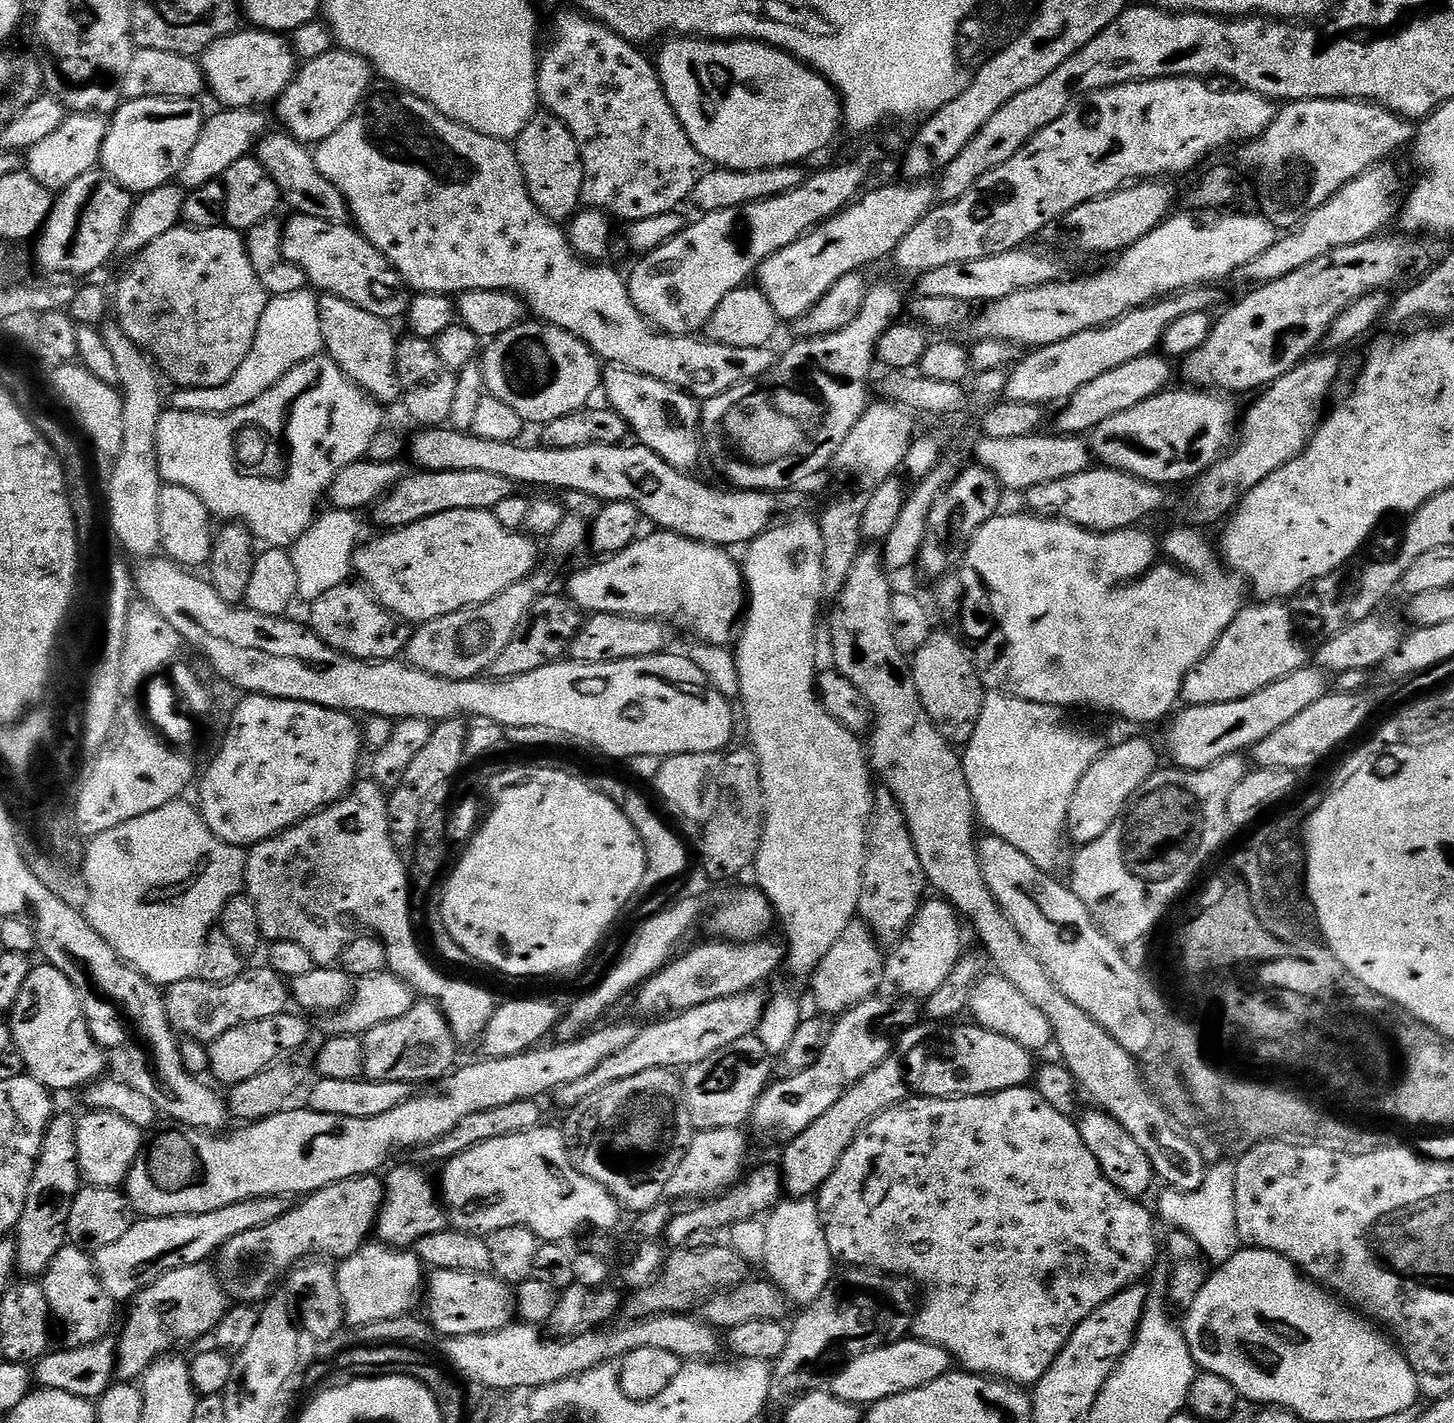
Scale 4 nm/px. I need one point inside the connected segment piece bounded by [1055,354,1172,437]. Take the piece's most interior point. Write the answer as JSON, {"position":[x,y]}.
{"position":[1109,394]}

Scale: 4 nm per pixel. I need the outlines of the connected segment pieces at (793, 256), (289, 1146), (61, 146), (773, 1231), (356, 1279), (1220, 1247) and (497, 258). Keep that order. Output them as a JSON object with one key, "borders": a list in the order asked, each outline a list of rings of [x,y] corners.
{"borders":[[[[899,183],[892,184],[889,188],[880,188],[877,192],[865,191],[859,197],[858,202],[848,204],[843,211],[839,211],[823,223],[817,224],[811,231],[805,232],[799,240],[778,250],[762,262],[762,266],[756,270],[755,279],[758,281],[760,291],[764,293],[765,298],[770,302],[770,306],[773,307],[781,321],[795,322],[799,320],[843,276],[851,272],[860,272],[867,264],[872,264],[875,260],[882,259],[883,256],[891,257],[896,251],[896,245],[902,242],[902,238],[906,238],[906,234],[910,234],[910,230],[914,230],[914,226],[918,226],[920,219],[932,211],[937,203],[938,195],[937,189],[931,183]]],[[[632,1024],[604,1027],[597,1027],[574,1040],[552,1042],[549,1048],[537,1046],[522,1054],[480,1058],[477,1064],[457,1067],[451,1074],[435,1081],[433,1088],[436,1089],[433,1092],[424,1092],[421,1096],[420,1093],[413,1094],[405,1104],[394,1106],[394,1110],[389,1110],[387,1114],[378,1114],[378,1118],[342,1118],[338,1114],[318,1114],[307,1106],[301,1106],[293,1112],[281,1110],[265,1120],[237,1127],[240,1129],[233,1134],[232,1140],[223,1140],[223,1135],[209,1134],[199,1128],[187,1128],[185,1124],[169,1123],[169,1128],[162,1129],[149,1144],[147,1141],[141,1147],[126,1181],[128,1203],[137,1217],[150,1220],[163,1216],[197,1216],[263,1196],[300,1198],[355,1176],[379,1173],[379,1168],[391,1158],[392,1152],[399,1148],[422,1148],[454,1130],[454,1126],[458,1126],[458,1122],[469,1114],[494,1110],[494,1106],[510,1106],[510,1102],[536,1100],[546,1092],[555,1093],[556,1089],[566,1086],[566,1082],[584,1078],[590,1070],[594,1070],[594,1066],[610,1058],[610,1054],[618,1054],[618,1050],[630,1046],[638,1031],[637,1025]]],[[[79,114],[65,115],[62,126],[54,130],[38,146],[28,149],[26,153],[26,171],[28,176],[38,182],[49,192],[59,193],[74,178],[82,178],[82,174],[93,171],[100,161],[102,142],[108,133],[108,120],[103,115],[81,116]]],[[[784,1198],[767,1213],[763,1221],[766,1232],[765,1256],[762,1268],[765,1268],[767,1279],[778,1286],[778,1290],[788,1297],[796,1306],[807,1306],[822,1294],[822,1290],[831,1282],[834,1275],[834,1261],[830,1254],[830,1246],[824,1237],[824,1227],[820,1225],[820,1206],[812,1198]]],[[[379,1242],[365,1243],[352,1256],[339,1261],[336,1281],[340,1305],[344,1307],[344,1319],[356,1330],[366,1324],[382,1322],[390,1318],[409,1315],[416,1295],[422,1292],[422,1265],[411,1251],[397,1250]]],[[[1220,1160],[1205,1171],[1202,1186],[1196,1191],[1180,1192],[1176,1189],[1164,1188],[1158,1198],[1158,1210],[1156,1209],[1159,1221],[1168,1224],[1167,1227],[1188,1233],[1194,1242],[1198,1243],[1205,1259],[1213,1266],[1220,1267],[1239,1249],[1239,1236],[1236,1233],[1236,1207],[1234,1206],[1234,1174],[1236,1166],[1233,1161]]],[[[407,94],[392,95],[396,96],[384,96],[381,100],[369,99],[363,106],[357,108],[355,114],[350,118],[350,122],[346,122],[346,126],[342,126],[342,130],[334,130],[334,134],[330,134],[330,138],[326,138],[320,144],[315,145],[314,159],[322,178],[329,180],[344,195],[344,201],[348,203],[348,215],[356,231],[361,232],[369,243],[373,244],[384,258],[392,264],[393,270],[400,275],[405,285],[413,293],[459,294],[470,290],[513,293],[523,300],[525,309],[531,315],[532,312],[536,315],[533,317],[537,321],[553,324],[554,327],[561,328],[577,336],[591,352],[596,353],[601,361],[618,368],[625,368],[631,372],[637,372],[643,376],[658,378],[658,382],[666,382],[670,387],[678,388],[700,402],[714,398],[723,392],[728,392],[731,388],[737,388],[746,380],[757,380],[760,376],[765,376],[771,370],[772,365],[776,363],[777,353],[772,353],[773,349],[768,346],[762,348],[726,346],[725,344],[717,344],[716,341],[707,338],[696,340],[700,338],[695,335],[670,336],[651,327],[634,306],[628,293],[625,277],[623,275],[620,277],[612,268],[593,266],[577,256],[576,249],[572,247],[565,229],[559,223],[552,223],[539,212],[527,192],[523,170],[519,168],[515,150],[511,143],[483,136],[474,130],[464,128],[461,124],[455,124],[453,120],[448,120],[441,112],[437,112],[435,108],[416,96]]]]}

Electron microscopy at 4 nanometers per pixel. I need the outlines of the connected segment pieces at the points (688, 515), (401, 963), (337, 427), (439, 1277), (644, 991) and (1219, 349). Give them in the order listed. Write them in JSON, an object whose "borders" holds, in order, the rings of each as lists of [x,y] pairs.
{"borders":[[[[437,426],[434,428],[424,428],[417,431],[417,434],[413,440],[409,439],[406,444],[407,455],[412,455],[412,460],[417,465],[417,469],[425,472],[449,472],[450,470],[483,470],[485,474],[498,474],[501,478],[510,478],[510,482],[514,482],[517,486],[524,486],[524,484],[533,484],[536,488],[556,488],[560,492],[566,490],[583,490],[586,494],[594,494],[601,502],[615,502],[621,500],[622,502],[630,502],[638,511],[640,511],[641,517],[645,521],[653,520],[657,529],[665,532],[673,532],[679,536],[684,536],[688,540],[697,540],[703,544],[715,544],[725,550],[731,549],[731,544],[741,544],[741,546],[747,546],[752,543],[753,540],[768,531],[773,527],[774,520],[772,516],[780,516],[783,512],[792,512],[800,504],[800,492],[796,490],[789,490],[786,492],[749,492],[747,490],[727,490],[728,492],[719,492],[716,488],[707,488],[700,480],[691,480],[687,471],[670,466],[662,459],[658,454],[654,454],[648,448],[643,446],[635,446],[636,448],[628,448],[624,444],[615,444],[614,446],[598,446],[597,444],[591,444],[590,446],[578,446],[577,448],[571,448],[570,450],[562,450],[561,448],[546,448],[543,446],[535,446],[536,448],[523,448],[523,443],[520,442],[486,442],[482,438],[471,435],[466,432],[459,432],[454,430],[451,426]]],[[[375,782],[367,783],[357,783],[344,799],[247,849],[244,888],[256,907],[261,937],[268,942],[298,942],[298,946],[310,954],[313,965],[332,966],[339,961],[350,942],[371,934],[384,945],[387,971],[409,984],[417,997],[438,1002],[440,1013],[448,1020],[457,1045],[472,1044],[475,1040],[477,1043],[496,1012],[497,1001],[492,1001],[491,994],[476,984],[443,976],[439,972],[441,969],[425,953],[425,957],[420,953],[416,936],[412,933],[412,900],[408,897],[410,872],[388,829],[388,798],[384,788]]],[[[321,354],[294,366],[294,370],[290,370],[290,374],[286,374],[277,384],[270,386],[270,390],[266,390],[266,394],[262,394],[262,398],[254,398],[254,402],[233,412],[228,412],[225,416],[211,416],[201,412],[165,411],[160,417],[156,430],[156,457],[160,467],[160,478],[164,484],[182,486],[186,490],[190,490],[190,494],[198,494],[198,498],[208,507],[209,512],[217,521],[239,522],[252,533],[257,541],[268,540],[266,542],[268,548],[288,550],[298,538],[302,538],[302,534],[306,534],[306,530],[316,519],[318,509],[321,507],[321,505],[319,506],[320,496],[322,500],[336,475],[354,461],[367,457],[370,442],[374,442],[374,434],[378,434],[382,430],[380,412],[382,412],[381,405],[365,396],[352,381],[346,379],[344,371],[327,354]]],[[[435,1269],[432,1276],[426,1280],[426,1296],[428,1292],[428,1320],[427,1323],[441,1332],[441,1337],[469,1336],[470,1334],[486,1334],[497,1332],[514,1320],[514,1296],[509,1285],[497,1280],[491,1274],[483,1272],[459,1272],[458,1270]]],[[[772,939],[751,940],[749,944],[712,942],[716,944],[700,944],[690,949],[684,957],[681,955],[673,959],[640,986],[634,996],[637,1010],[648,1016],[644,1018],[656,1018],[661,1014],[685,1012],[718,998],[730,998],[734,994],[759,989],[760,983],[770,979],[786,960],[785,945]]],[[[1382,234],[1377,238],[1367,240],[1366,242],[1358,242],[1354,246],[1342,246],[1338,250],[1334,250],[1329,256],[1322,258],[1314,258],[1314,262],[1310,262],[1306,266],[1302,266],[1302,270],[1294,270],[1290,274],[1286,274],[1286,278],[1278,278],[1271,280],[1268,284],[1261,284],[1253,287],[1249,296],[1244,296],[1237,302],[1233,308],[1228,308],[1221,314],[1213,323],[1210,334],[1206,338],[1206,342],[1198,350],[1194,350],[1189,356],[1183,357],[1182,364],[1184,364],[1184,380],[1185,385],[1191,386],[1196,390],[1211,390],[1217,394],[1233,394],[1232,392],[1252,392],[1263,390],[1268,385],[1273,384],[1278,378],[1282,378],[1282,374],[1286,374],[1290,370],[1294,370],[1306,359],[1309,359],[1317,351],[1315,349],[1319,344],[1325,343],[1329,330],[1332,329],[1332,323],[1338,318],[1338,314],[1342,314],[1342,310],[1346,310],[1356,300],[1361,300],[1364,296],[1369,296],[1371,292],[1384,292],[1392,288],[1395,284],[1403,285],[1404,279],[1407,276],[1411,278],[1419,278],[1429,271],[1430,263],[1428,264],[1428,248],[1424,244],[1419,244],[1419,239],[1408,236],[1401,236],[1402,238],[1390,238],[1388,234]]]]}

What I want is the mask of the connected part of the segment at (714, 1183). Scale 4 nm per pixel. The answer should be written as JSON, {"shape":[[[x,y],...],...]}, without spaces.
{"shape":[[[744,1128],[697,1131],[682,1162],[678,1162],[674,1174],[670,1174],[666,1182],[665,1197],[672,1202],[677,1202],[676,1200],[696,1202],[701,1198],[716,1198],[725,1190],[732,1189],[735,1184],[740,1183],[746,1172],[744,1155],[748,1152],[748,1140],[744,1134],[746,1134]]]}

